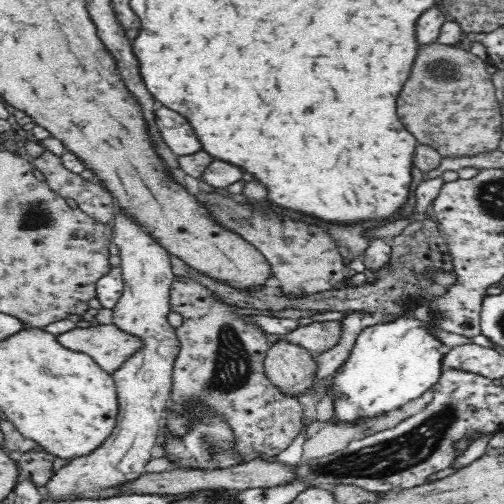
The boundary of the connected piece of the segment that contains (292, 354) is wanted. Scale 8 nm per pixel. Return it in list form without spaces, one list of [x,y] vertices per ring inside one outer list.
[[[284,340],[276,342],[268,350],[264,364],[270,382],[274,382],[274,386],[290,398],[300,398],[316,386],[316,368],[318,362],[312,352]]]

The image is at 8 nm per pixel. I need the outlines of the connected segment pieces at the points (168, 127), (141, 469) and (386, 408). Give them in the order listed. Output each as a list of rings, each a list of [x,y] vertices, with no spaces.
[[[158,108],[156,110],[156,128],[166,142],[166,146],[176,154],[176,156],[190,156],[202,152],[202,142],[200,138],[194,136],[194,128],[188,124],[186,118],[176,114],[174,110],[168,108]]]
[[[122,210],[116,216],[114,228],[112,228],[112,242],[120,248],[120,258],[122,258],[122,276],[124,276],[124,292],[120,302],[114,306],[114,326],[120,328],[126,334],[136,336],[144,346],[134,354],[122,368],[118,368],[112,376],[116,382],[116,394],[118,394],[118,416],[114,424],[114,432],[102,446],[98,446],[90,456],[70,460],[68,466],[58,470],[54,478],[46,484],[48,490],[48,500],[76,500],[76,498],[110,498],[110,496],[124,496],[122,490],[116,490],[116,486],[124,482],[138,480],[140,474],[146,472],[146,464],[152,458],[152,448],[160,444],[160,432],[164,424],[164,414],[170,406],[172,400],[172,378],[174,378],[174,362],[180,352],[180,342],[176,328],[170,326],[168,316],[170,316],[170,286],[176,278],[172,270],[172,256],[162,244],[148,232],[144,230],[134,218]]]
[[[422,298],[396,320],[362,330],[350,358],[338,374],[330,378],[330,392],[334,396],[334,416],[330,424],[364,424],[366,420],[398,410],[432,390],[440,380],[444,356],[440,352],[442,342],[430,334],[430,326],[434,326],[430,302]]]

